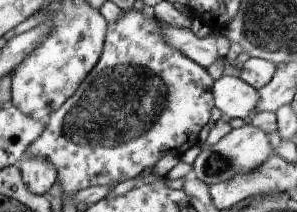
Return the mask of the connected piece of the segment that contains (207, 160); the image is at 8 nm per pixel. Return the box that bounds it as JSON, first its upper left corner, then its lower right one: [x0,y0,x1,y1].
[192,121,276,186]

